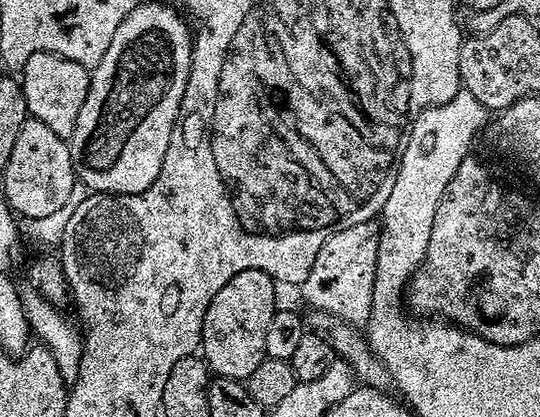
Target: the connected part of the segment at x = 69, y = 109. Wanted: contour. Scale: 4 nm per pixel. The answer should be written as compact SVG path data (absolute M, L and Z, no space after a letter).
M34 53L25 59L22 83L26 94L28 116L43 122L45 126L50 126L54 134L71 138L74 134L74 126L78 122L78 110L82 110L82 102L86 102L86 94L90 86L89 69L58 54Z

